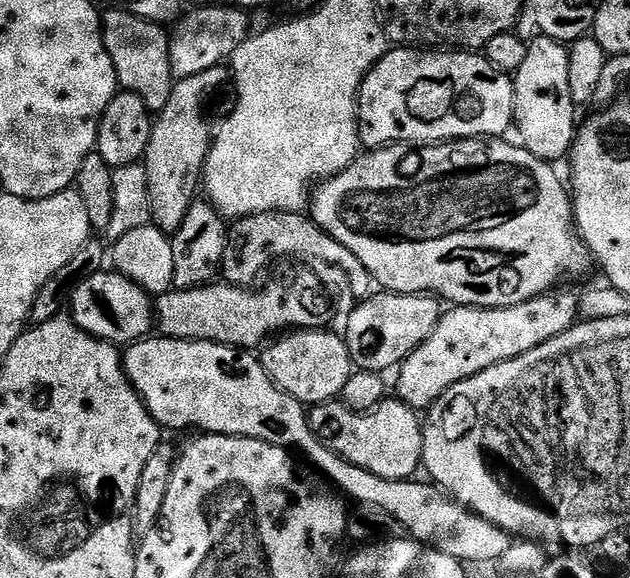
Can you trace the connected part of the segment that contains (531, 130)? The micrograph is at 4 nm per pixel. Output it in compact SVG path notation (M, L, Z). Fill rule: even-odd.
M540 36L528 41L527 59L523 66L512 77L513 82L513 123L515 132L521 135L520 143L535 158L557 162L557 159L568 157L569 149L573 146L575 123L573 124L573 111L575 105L571 98L571 82L567 79L567 62L569 61L568 47L560 40L552 40Z

